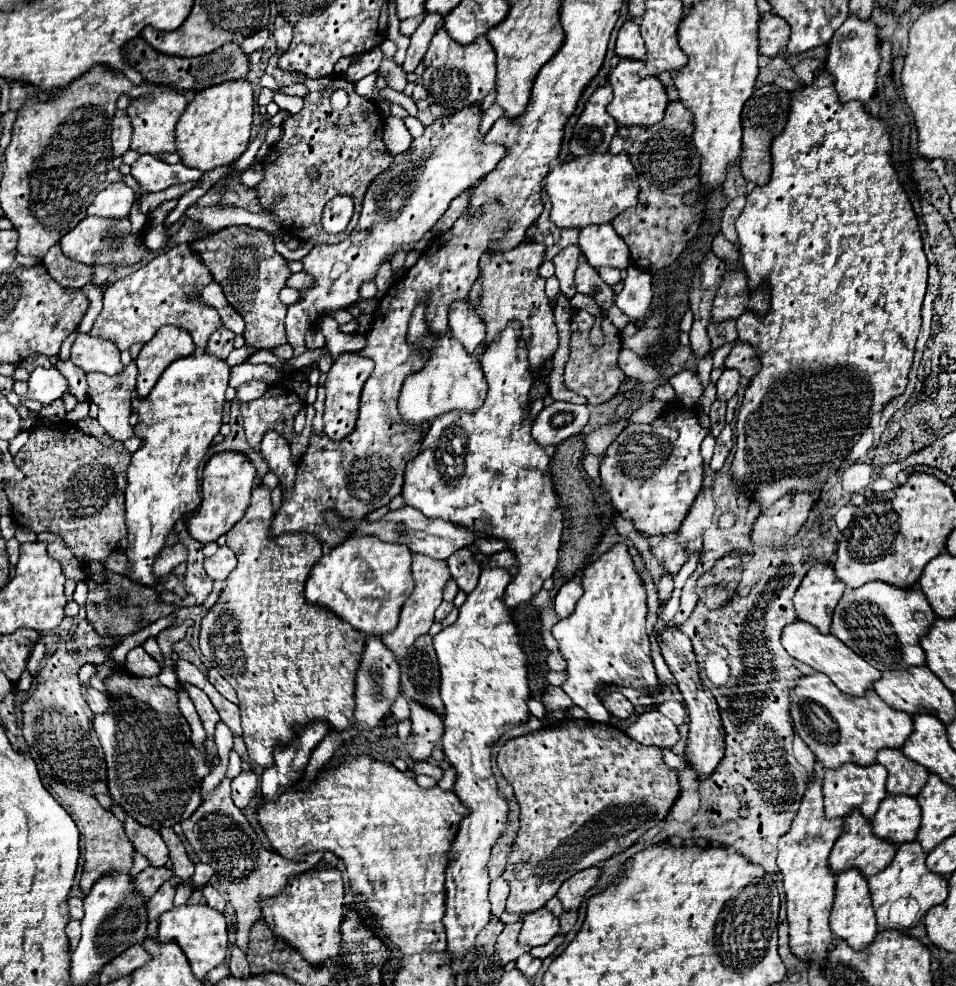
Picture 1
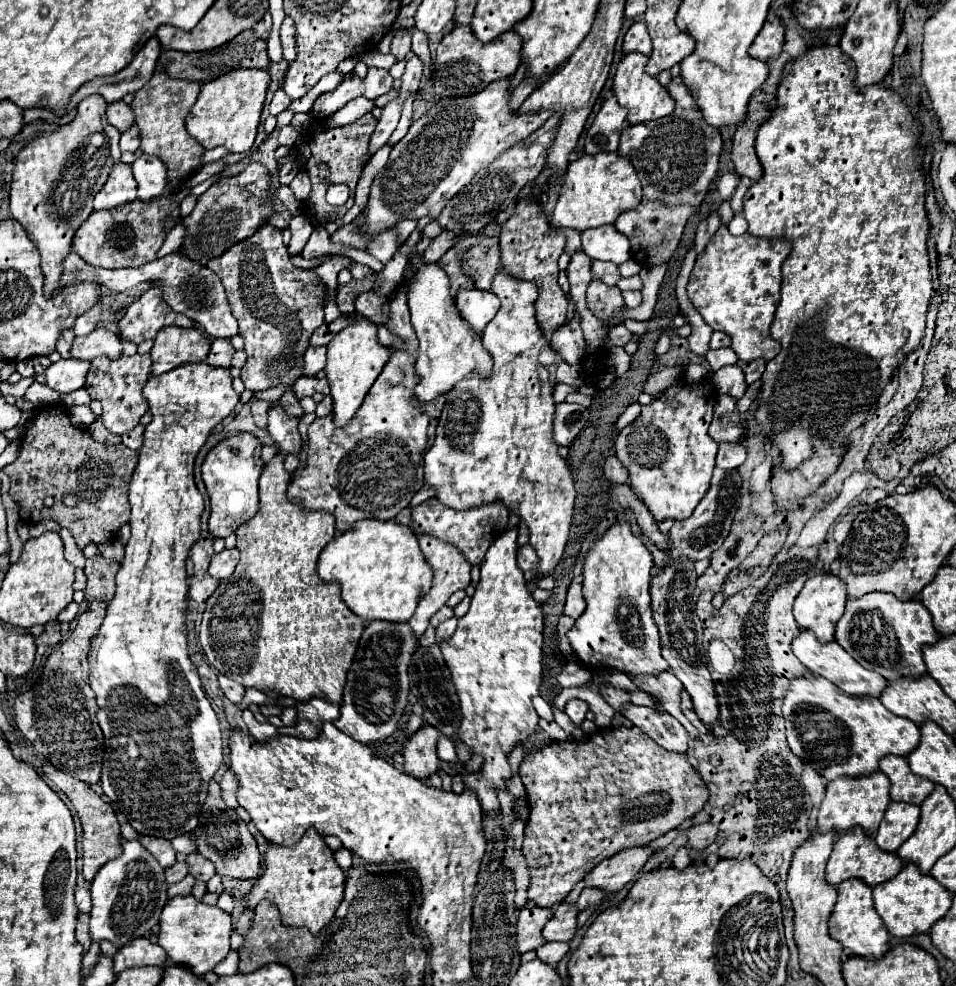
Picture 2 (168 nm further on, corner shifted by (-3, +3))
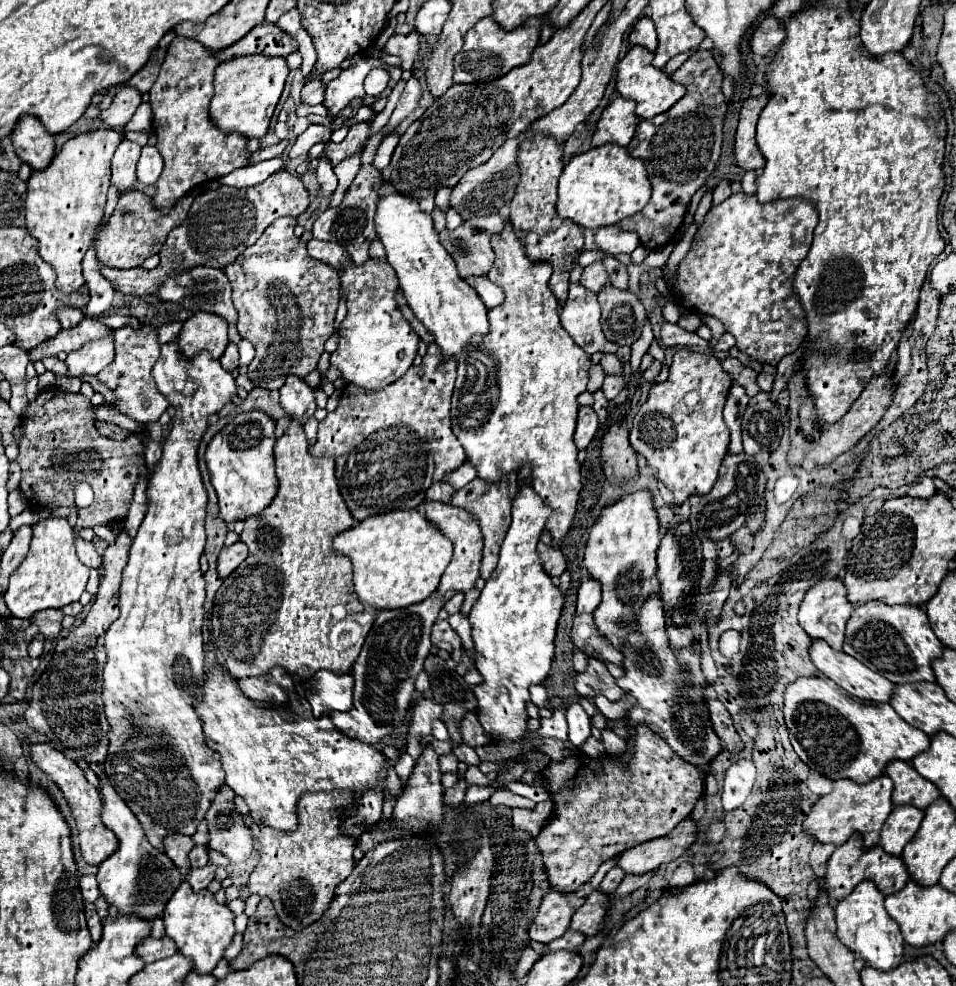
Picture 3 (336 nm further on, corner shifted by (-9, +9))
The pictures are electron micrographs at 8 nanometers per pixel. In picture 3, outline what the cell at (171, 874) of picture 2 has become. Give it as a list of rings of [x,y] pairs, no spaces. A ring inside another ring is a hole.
[[[196,845],[190,851],[190,863],[192,863],[192,869],[204,867],[208,863],[208,845]]]

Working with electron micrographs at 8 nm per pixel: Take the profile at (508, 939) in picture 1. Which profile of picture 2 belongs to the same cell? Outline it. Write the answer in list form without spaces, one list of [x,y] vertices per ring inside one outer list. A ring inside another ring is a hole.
[[[526,905],[520,909],[516,921],[516,949],[520,953],[536,951],[546,943],[540,931],[550,917],[552,917],[552,909],[540,909],[536,905]]]

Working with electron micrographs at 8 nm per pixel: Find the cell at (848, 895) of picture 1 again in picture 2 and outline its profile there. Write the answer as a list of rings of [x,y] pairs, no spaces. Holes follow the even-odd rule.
[[[848,879],[838,885],[838,901],[830,915],[830,933],[846,949],[850,949],[852,955],[878,959],[888,951],[890,935],[888,935],[888,929],[884,927],[880,915],[874,909],[870,885],[864,885],[864,881],[860,881],[860,879]]]

